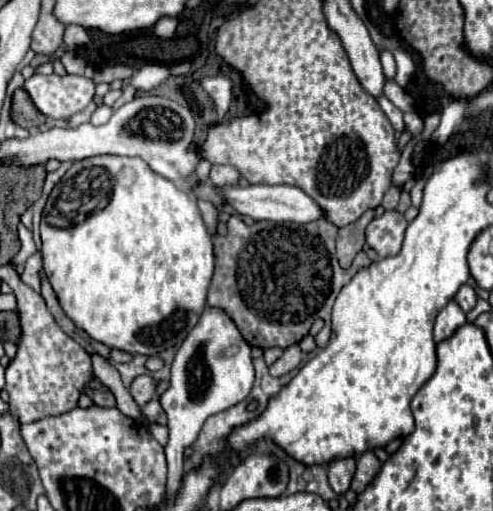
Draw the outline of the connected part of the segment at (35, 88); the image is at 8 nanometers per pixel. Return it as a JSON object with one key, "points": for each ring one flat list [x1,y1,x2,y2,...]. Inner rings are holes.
{"points":[[70,74,32,75,24,81,24,91,42,115,52,119,68,119,94,99,96,83,89,80]]}

